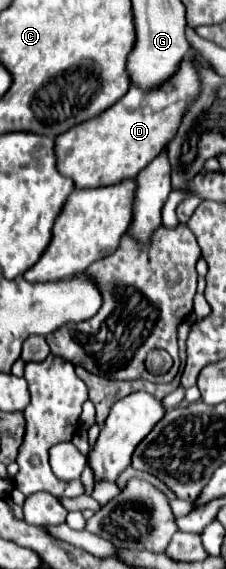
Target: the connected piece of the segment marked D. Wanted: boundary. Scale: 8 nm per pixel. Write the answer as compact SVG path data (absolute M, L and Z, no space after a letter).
M188 58L182 60L180 70L172 76L172 80L164 82L156 92L130 88L126 96L100 116L86 120L84 124L76 124L68 132L56 136L54 154L58 172L72 178L76 188L100 188L134 178L172 140L184 116L188 96L192 96L196 88L196 70Z

